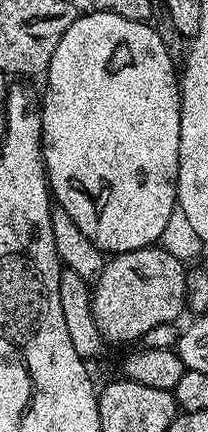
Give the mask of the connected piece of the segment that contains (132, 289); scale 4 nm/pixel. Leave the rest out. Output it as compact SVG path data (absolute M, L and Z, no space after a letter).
M161 247L113 254L99 271L90 294L92 315L103 338L138 343L152 327L177 322L186 309L186 270L183 262Z

